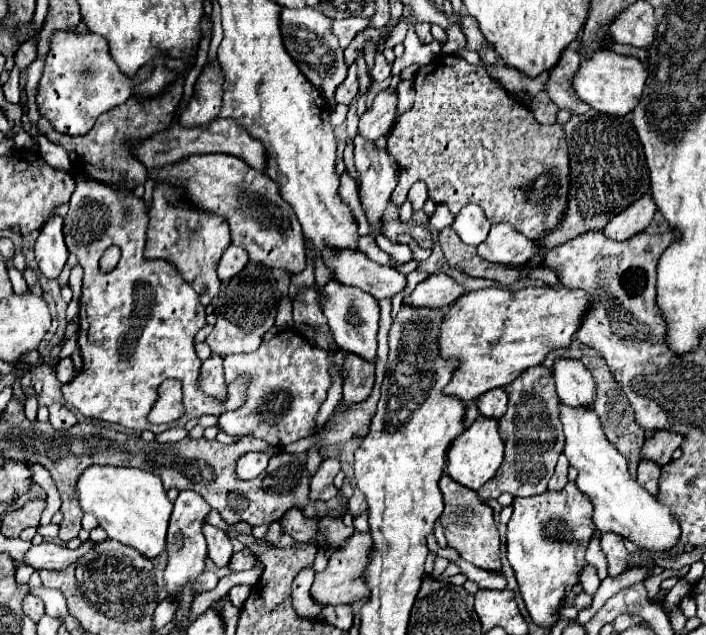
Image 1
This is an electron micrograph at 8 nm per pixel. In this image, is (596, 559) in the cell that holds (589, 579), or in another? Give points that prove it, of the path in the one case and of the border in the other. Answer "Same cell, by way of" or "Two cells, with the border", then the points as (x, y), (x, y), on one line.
Two cells, with the border (586, 564), (591, 565), (592, 567), (594, 567), (594, 569), (596, 569), (598, 577), (601, 580)

